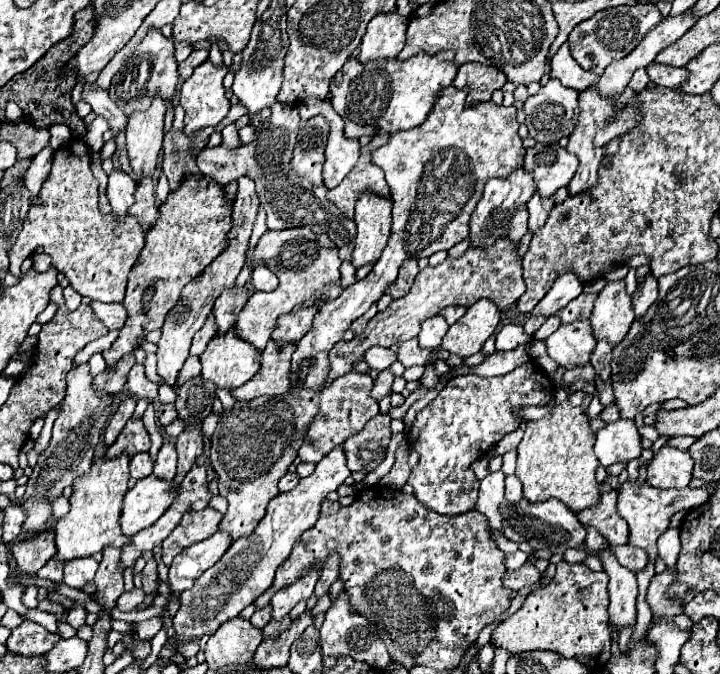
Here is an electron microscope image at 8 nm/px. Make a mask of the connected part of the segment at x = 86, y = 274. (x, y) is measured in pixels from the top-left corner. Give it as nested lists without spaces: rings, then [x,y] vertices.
[[[77,138],[55,150],[51,174],[39,194],[41,204],[31,206],[23,222],[23,230],[13,250],[9,252],[11,274],[19,276],[23,260],[29,258],[39,246],[43,246],[45,252],[53,258],[53,266],[69,278],[71,286],[81,296],[89,296],[91,300],[101,302],[121,302],[125,296],[127,274],[143,250],[145,236],[135,218],[127,216],[123,222],[115,224],[113,216],[103,216],[97,210],[97,182],[93,178],[90,164],[89,148]]]

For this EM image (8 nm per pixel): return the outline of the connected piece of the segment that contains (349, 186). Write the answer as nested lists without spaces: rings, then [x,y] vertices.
[[[377,134],[367,146],[361,148],[361,156],[359,156],[359,162],[355,164],[355,168],[343,178],[343,182],[329,190],[327,198],[347,216],[347,218],[353,218],[353,206],[355,206],[355,200],[359,198],[359,194],[363,192],[373,192],[377,196],[385,196],[387,200],[391,198],[391,190],[387,188],[387,182],[383,178],[383,170],[373,164],[371,160],[371,154],[373,154],[373,148],[377,146],[383,146],[391,140],[391,134]]]

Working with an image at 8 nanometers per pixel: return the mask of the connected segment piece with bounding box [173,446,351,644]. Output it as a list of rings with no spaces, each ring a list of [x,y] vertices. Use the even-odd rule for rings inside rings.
[[[339,446],[333,448],[321,462],[317,462],[315,472],[307,478],[301,478],[297,488],[277,494],[269,502],[267,514],[263,516],[255,532],[249,538],[235,540],[223,554],[223,560],[219,560],[215,568],[203,572],[199,580],[195,580],[195,586],[179,596],[179,610],[173,618],[173,642],[185,644],[205,634],[211,636],[223,622],[239,616],[245,606],[249,606],[259,594],[263,594],[271,586],[275,570],[289,558],[293,544],[307,528],[317,522],[321,500],[329,492],[337,490],[347,476],[351,476],[351,470],[347,468],[343,446]]]

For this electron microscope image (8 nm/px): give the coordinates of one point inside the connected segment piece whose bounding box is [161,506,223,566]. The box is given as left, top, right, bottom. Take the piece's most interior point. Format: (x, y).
(197, 525)

